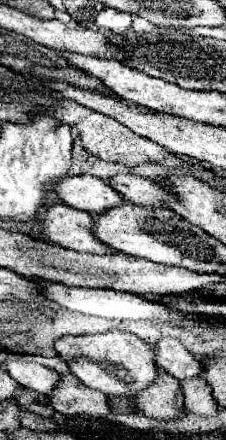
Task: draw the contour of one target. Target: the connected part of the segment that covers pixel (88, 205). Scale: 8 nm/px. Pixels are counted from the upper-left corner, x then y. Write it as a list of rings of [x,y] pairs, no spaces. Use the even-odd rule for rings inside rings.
[[[93,175],[65,177],[55,185],[55,191],[63,199],[63,203],[91,215],[101,215],[101,211],[125,203],[125,197],[119,191],[115,191],[107,181]]]

